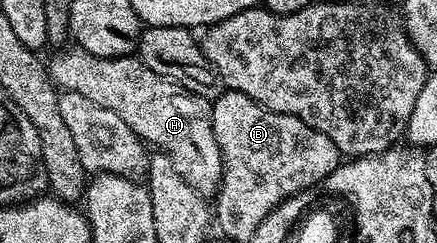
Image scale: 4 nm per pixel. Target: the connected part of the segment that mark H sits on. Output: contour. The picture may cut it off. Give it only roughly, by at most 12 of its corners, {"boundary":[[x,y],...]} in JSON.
{"boundary":[[58,49],[58,91],[111,108],[212,199],[223,160],[206,99],[136,56]]}

